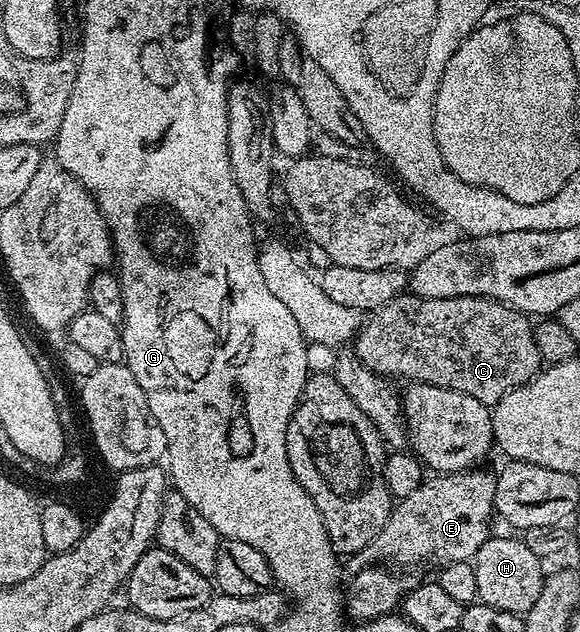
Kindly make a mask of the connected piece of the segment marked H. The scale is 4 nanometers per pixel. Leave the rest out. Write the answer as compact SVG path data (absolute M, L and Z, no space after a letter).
M490 536L484 541L482 548L478 548L474 559L474 576L478 580L479 601L485 602L490 608L500 608L502 612L512 612L523 616L528 613L530 608L534 608L534 600L538 600L544 587L546 570L540 558L534 556L534 552L530 552L530 548L526 548L526 544L519 537L496 538L496 536Z

